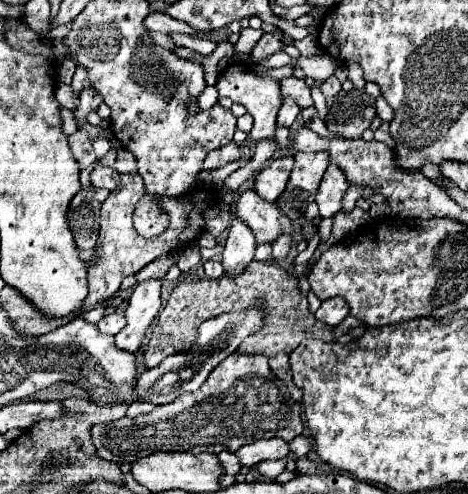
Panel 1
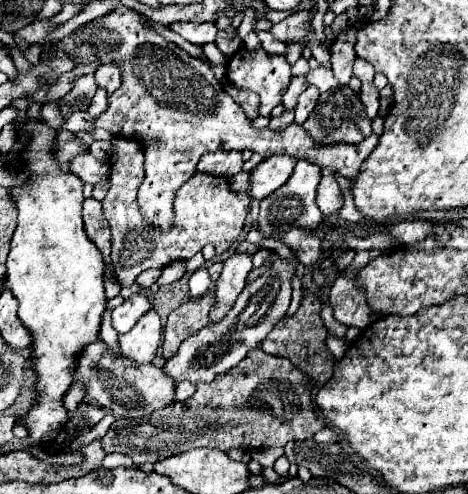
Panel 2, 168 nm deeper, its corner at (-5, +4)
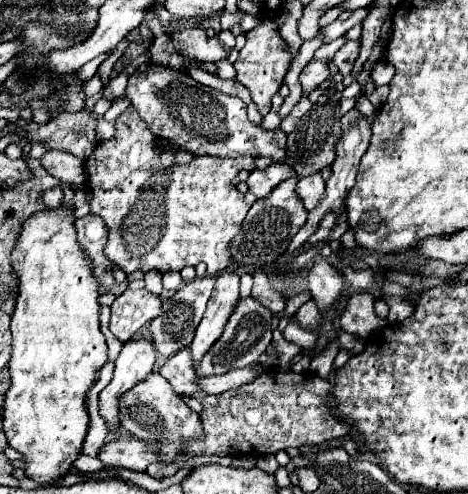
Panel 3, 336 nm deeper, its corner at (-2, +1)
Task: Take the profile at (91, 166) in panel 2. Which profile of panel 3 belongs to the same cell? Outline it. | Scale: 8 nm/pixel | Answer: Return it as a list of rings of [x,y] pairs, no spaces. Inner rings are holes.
[[[47,150],[41,158],[41,166],[55,178],[67,184],[81,184],[85,186],[85,164],[83,160],[77,160],[77,156],[69,156],[61,150]]]

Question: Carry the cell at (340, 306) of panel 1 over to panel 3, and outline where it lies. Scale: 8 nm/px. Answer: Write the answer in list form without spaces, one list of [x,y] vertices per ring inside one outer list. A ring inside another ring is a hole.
[[[363,292],[363,294],[353,296],[347,302],[347,308],[343,310],[343,316],[341,316],[341,328],[345,332],[367,338],[367,336],[371,336],[375,330],[379,330],[383,326],[387,326],[387,320],[381,320],[375,314],[371,294]]]

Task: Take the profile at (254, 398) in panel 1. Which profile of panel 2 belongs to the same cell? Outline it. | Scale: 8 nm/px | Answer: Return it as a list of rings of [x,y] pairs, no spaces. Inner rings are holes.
[[[260,347],[252,349],[236,367],[220,373],[212,383],[200,383],[196,393],[186,401],[166,405],[140,419],[118,419],[110,425],[102,439],[106,453],[128,455],[134,465],[146,461],[156,463],[164,457],[184,453],[196,447],[218,447],[228,453],[230,449],[260,449],[284,447],[288,441],[310,439],[326,423],[314,415],[312,385],[306,375],[296,369],[288,359],[268,355]],[[268,443],[268,445],[246,445]]]

